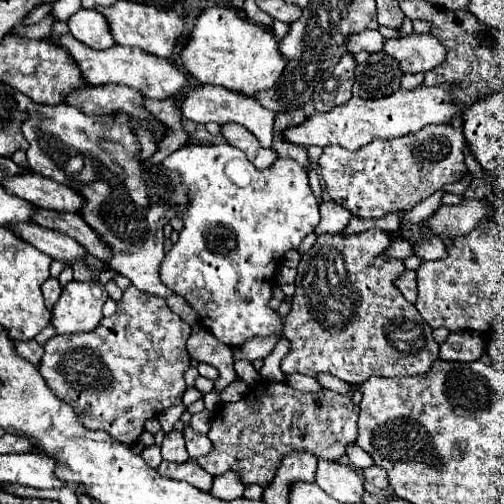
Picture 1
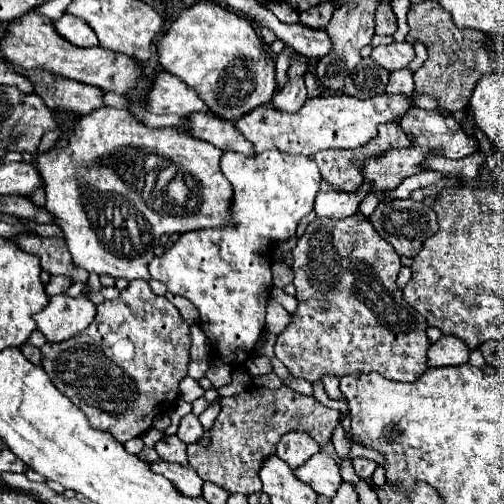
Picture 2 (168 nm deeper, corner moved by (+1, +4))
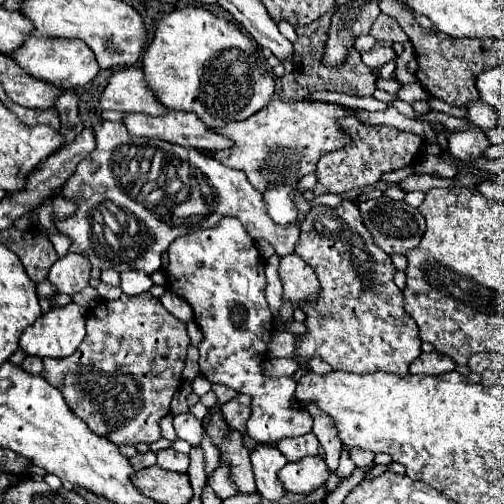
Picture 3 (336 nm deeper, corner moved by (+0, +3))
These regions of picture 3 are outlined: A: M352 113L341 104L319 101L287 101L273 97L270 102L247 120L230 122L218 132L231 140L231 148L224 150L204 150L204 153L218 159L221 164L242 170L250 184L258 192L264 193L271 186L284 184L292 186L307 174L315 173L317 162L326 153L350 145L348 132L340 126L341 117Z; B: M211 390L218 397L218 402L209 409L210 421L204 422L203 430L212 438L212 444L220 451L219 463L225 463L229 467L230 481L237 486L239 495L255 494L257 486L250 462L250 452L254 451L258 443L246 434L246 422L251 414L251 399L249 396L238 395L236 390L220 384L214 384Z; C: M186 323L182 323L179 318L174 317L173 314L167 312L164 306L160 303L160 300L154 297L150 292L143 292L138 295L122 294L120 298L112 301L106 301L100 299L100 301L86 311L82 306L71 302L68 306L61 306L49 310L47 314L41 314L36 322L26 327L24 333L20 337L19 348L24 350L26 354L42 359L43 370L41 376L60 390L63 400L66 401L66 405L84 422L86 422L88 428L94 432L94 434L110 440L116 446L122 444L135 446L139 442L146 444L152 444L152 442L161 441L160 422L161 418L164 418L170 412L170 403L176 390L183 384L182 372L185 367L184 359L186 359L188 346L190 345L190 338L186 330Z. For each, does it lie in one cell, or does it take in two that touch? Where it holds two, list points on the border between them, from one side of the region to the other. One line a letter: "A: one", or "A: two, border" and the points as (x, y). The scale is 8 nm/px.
A: one
B: two, border (239, 395), (227, 401), (220, 410), (225, 422), (243, 438), (246, 449), (249, 452)
C: two, border (87, 311), (84, 322), (85, 334), (77, 348), (66, 357), (44, 357), (42, 359)

